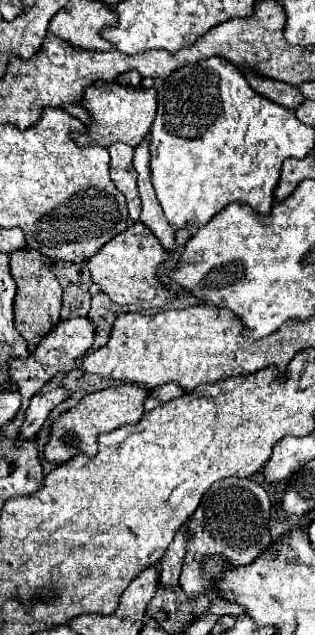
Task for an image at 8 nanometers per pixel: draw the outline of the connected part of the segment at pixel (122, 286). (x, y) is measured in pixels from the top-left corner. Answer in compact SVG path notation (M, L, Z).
M141 221L127 227L127 231L113 237L113 241L105 243L95 257L87 261L87 267L91 271L91 279L95 285L101 287L103 293L107 293L115 303L119 305L139 305L143 309L151 307L163 307L165 303L173 301L177 297L177 291L165 287L157 275L163 261L169 259L169 253L163 249L163 245L157 241L157 237L147 229Z

